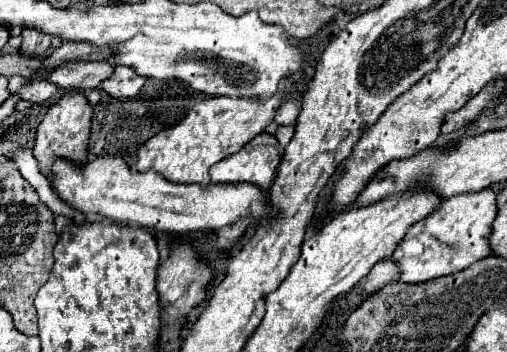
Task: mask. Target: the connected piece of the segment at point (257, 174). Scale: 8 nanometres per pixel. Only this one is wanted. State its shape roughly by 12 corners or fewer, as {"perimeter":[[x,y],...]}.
{"perimeter":[[259,133],[213,165],[211,183],[269,191],[281,157],[275,135]]}

